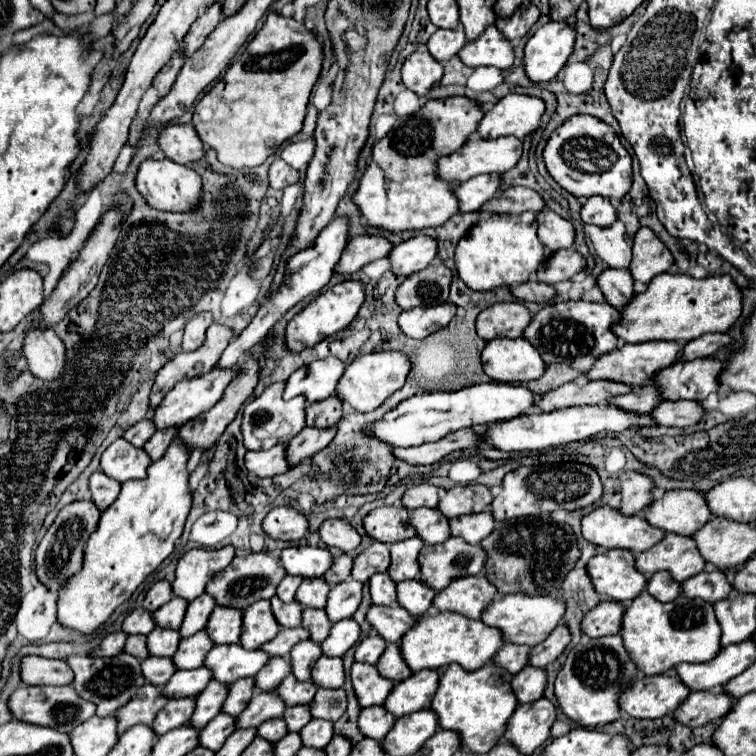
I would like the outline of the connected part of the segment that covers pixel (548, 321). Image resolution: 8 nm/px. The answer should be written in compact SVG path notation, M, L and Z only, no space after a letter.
M558 302L542 308L530 322L524 332L524 338L532 342L538 352L542 354L546 364L552 362L572 362L584 354L600 358L616 350L618 336L612 332L612 324L620 320L620 310L612 308L610 304L596 304L596 302Z

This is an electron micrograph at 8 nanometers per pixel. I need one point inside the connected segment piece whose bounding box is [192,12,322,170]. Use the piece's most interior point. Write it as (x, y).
(263, 101)

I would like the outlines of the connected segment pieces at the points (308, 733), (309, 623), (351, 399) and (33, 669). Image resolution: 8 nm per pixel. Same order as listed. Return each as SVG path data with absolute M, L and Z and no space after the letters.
M310 720L302 730L300 730L300 738L302 744L308 748L326 748L326 744L332 740L334 736L334 728L332 722L328 720Z
M304 608L302 626L308 628L310 638L316 644L320 644L324 638L328 638L328 630L332 628L326 612L324 610L316 610L316 608Z
M372 352L358 356L350 366L346 366L342 378L336 386L336 396L352 406L356 412L372 412L376 410L390 394L404 386L404 380L410 372L410 362L402 352Z
M24 656L20 660L20 680L28 686L62 686L72 682L72 670L64 660Z

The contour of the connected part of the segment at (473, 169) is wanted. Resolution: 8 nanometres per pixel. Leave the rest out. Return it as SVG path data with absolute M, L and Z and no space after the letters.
M472 136L460 150L456 150L450 156L444 156L438 160L438 176L452 182L466 182L478 174L502 174L516 166L516 162L522 156L522 140L514 136L502 136L502 138L480 138Z

